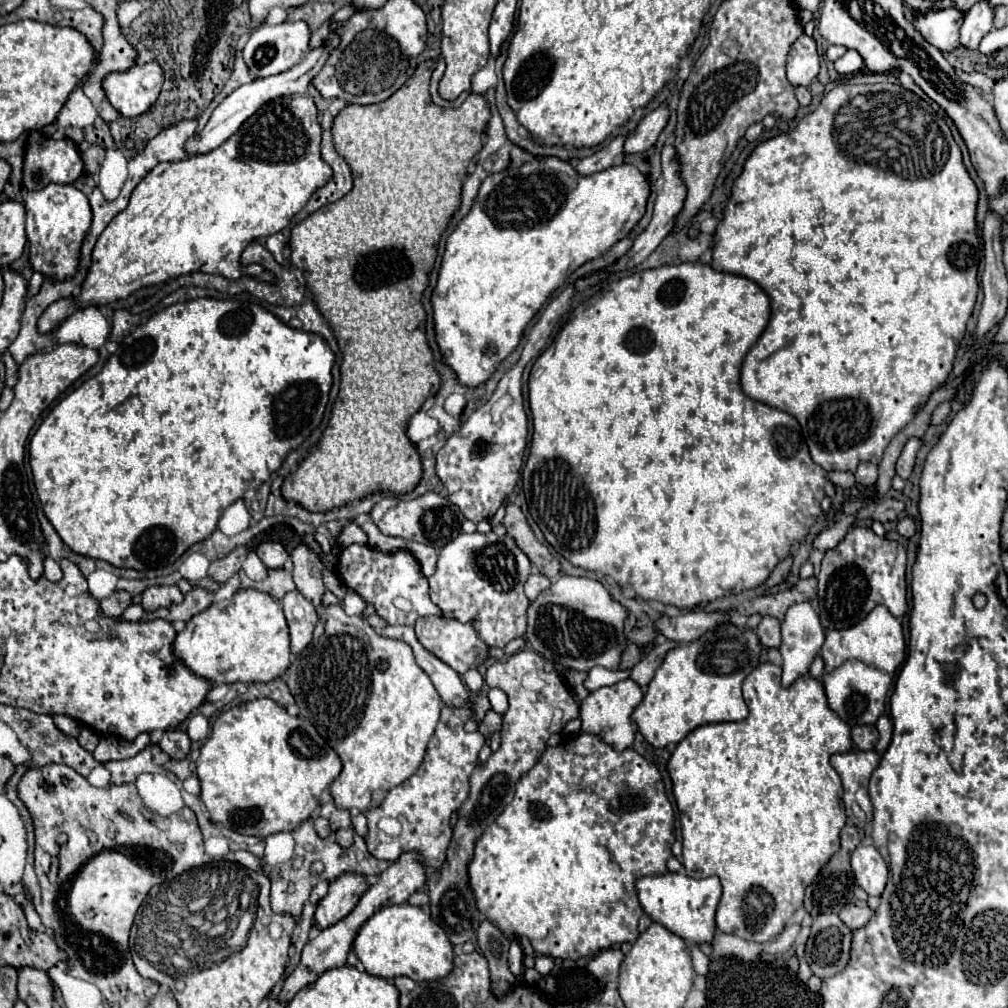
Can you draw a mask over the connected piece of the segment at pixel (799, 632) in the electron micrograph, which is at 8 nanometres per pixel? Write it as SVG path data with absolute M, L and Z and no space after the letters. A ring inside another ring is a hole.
M811 602L789 606L781 622L781 656L783 656L783 686L791 686L795 678L809 672L809 664L819 654L825 634L821 620Z

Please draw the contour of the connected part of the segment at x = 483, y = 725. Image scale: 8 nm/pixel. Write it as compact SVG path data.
M489 710L483 720L479 722L479 732L485 736L485 738L491 738L493 734L501 732L501 716L495 714L493 710Z

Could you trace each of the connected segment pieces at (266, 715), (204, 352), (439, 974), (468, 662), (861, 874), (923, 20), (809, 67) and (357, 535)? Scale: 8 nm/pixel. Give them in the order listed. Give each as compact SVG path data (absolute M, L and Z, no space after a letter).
M259 698L259 700L253 700L253 702L245 702L241 706L233 706L225 712L221 712L217 716L217 720L213 722L213 732L211 732L211 738L203 744L201 748L201 756L197 758L197 776L201 780L201 800L205 802L207 810L211 812L211 820L229 828L229 830L235 830L239 834L245 834L245 836L257 836L257 838L267 838L271 834L277 834L277 832L291 832L295 830L301 822L309 820L309 816L313 814L313 810L319 806L319 800L321 800L321 792L339 776L341 772L341 758L337 756L337 752L319 736L319 732L315 730L315 726L303 718L303 716L289 716L287 710L279 704L275 704L271 698Z
M197 298L165 308L163 312L149 318L145 324L137 326L129 336L125 336L117 352L103 366L103 370L83 382L71 394L67 394L47 414L47 418L33 434L29 444L29 462L37 494L47 518L51 520L63 542L77 554L101 558L113 566L135 570L163 568L167 564L173 564L189 546L211 536L219 516L229 504L243 498L245 490L257 490L265 480L269 480L269 476L281 468L283 460L321 426L333 386L333 364L335 354L331 352L323 336L291 328L259 304L243 300Z
M411 904L385 906L375 912L365 926L361 926L353 948L365 970L379 978L407 976L415 982L437 980L445 978L453 970L455 960L455 950L445 930L437 926L419 906Z
M445 616L421 618L421 622L415 622L415 632L417 632L419 642L431 654L435 654L439 660L443 660L445 664L449 664L459 674L465 674L471 668L479 668L479 666L483 666L491 658L489 656L491 646L483 642L483 638L479 636L477 628L473 626L473 622L461 624L455 618L445 618Z
M859 844L855 852L851 854L851 868L855 874L857 884L869 894L869 896L881 896L887 884L887 864L881 858L881 854L875 850L875 846L863 846Z
M951 6L945 10L911 10L911 24L921 36L935 48L957 48L959 46L959 28L963 20L963 10Z
M801 34L787 58L787 80L791 86L809 86L819 74L819 56L815 48L815 40L807 34Z
M349 524L345 530L343 530L343 534L339 536L339 544L341 546L349 546L349 544L353 544L353 542L357 542L357 544L361 544L361 546L367 546L369 544L369 536L357 526L357 524Z

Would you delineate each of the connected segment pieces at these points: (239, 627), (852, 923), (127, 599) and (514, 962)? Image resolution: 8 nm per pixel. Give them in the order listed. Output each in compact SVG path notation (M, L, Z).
M247 588L229 600L213 602L201 614L193 616L187 628L177 634L173 652L189 670L215 684L271 682L281 678L291 666L289 626L281 604L273 596Z
M845 904L839 912L839 918L851 928L851 930L857 930L861 926L865 926L869 922L869 918L873 916L873 910L869 906L855 906L855 904Z
M113 592L109 598L101 600L101 610L109 618L119 618L129 604L131 604L131 596L127 592Z
M511 942L511 948L509 948L509 968L515 976L523 972L523 950L517 942Z

